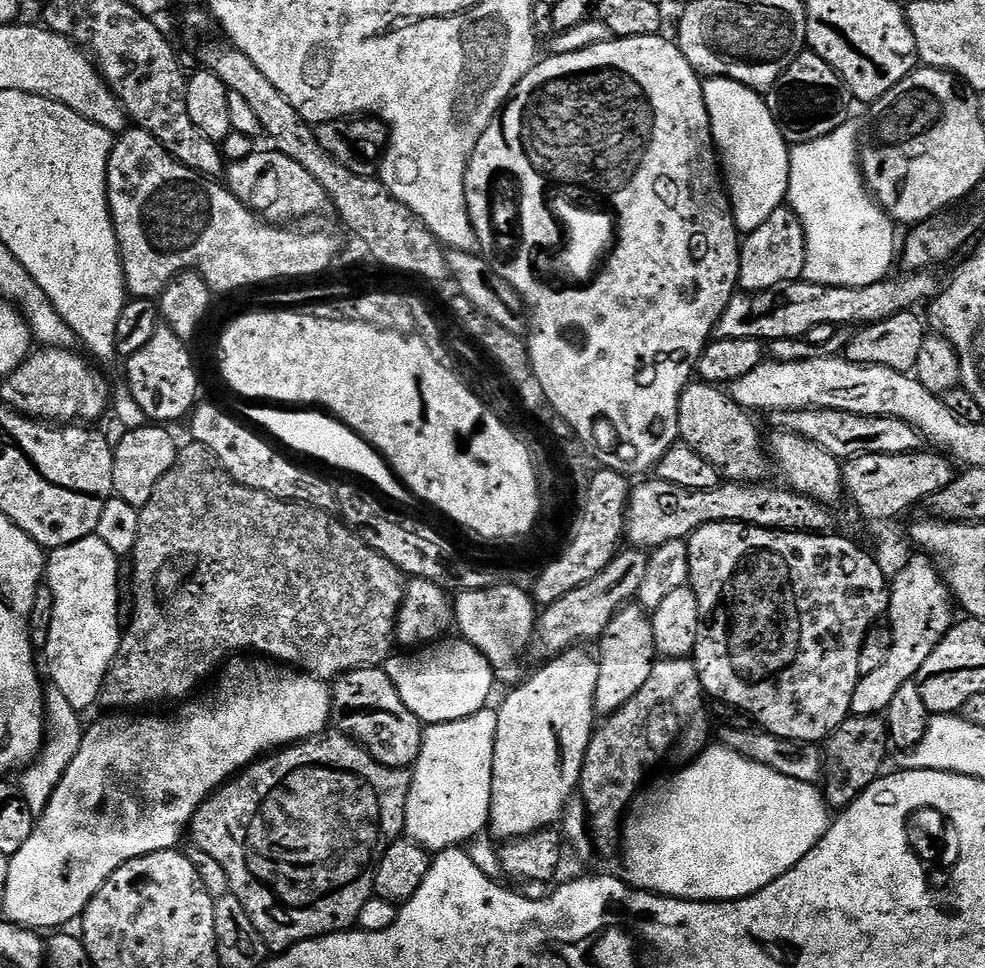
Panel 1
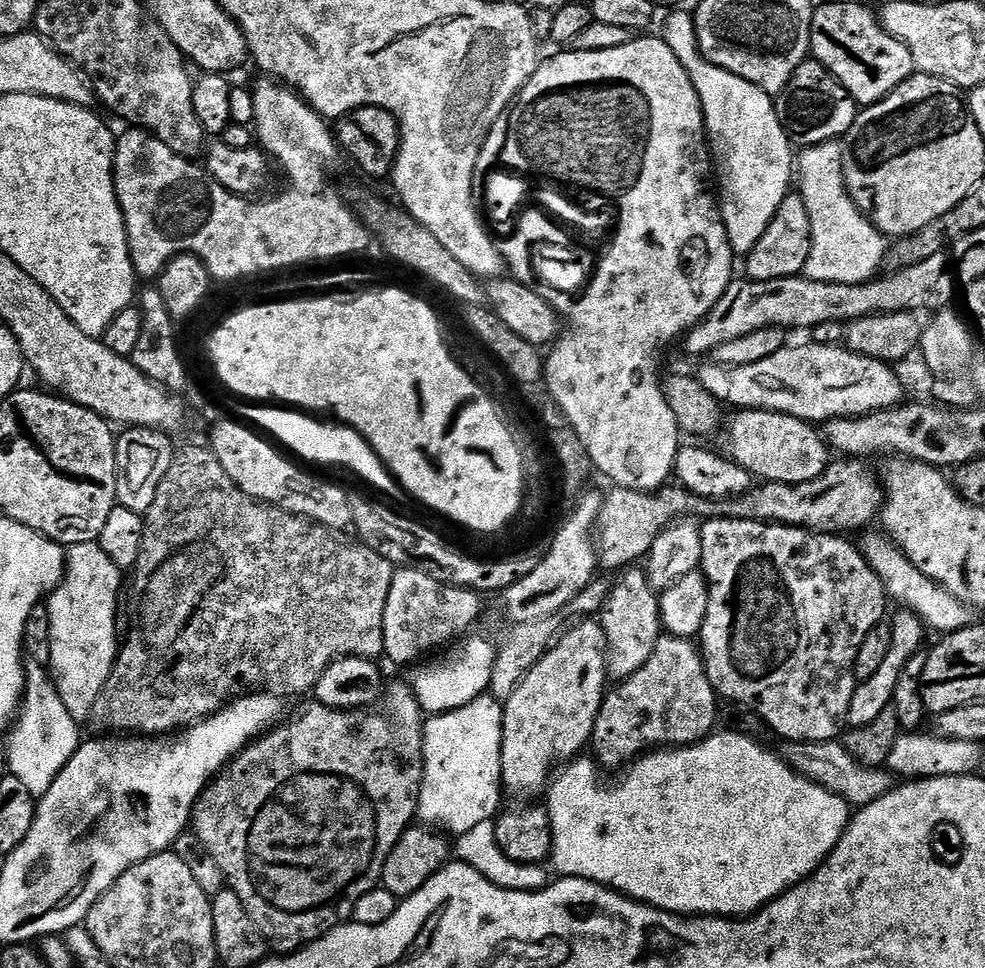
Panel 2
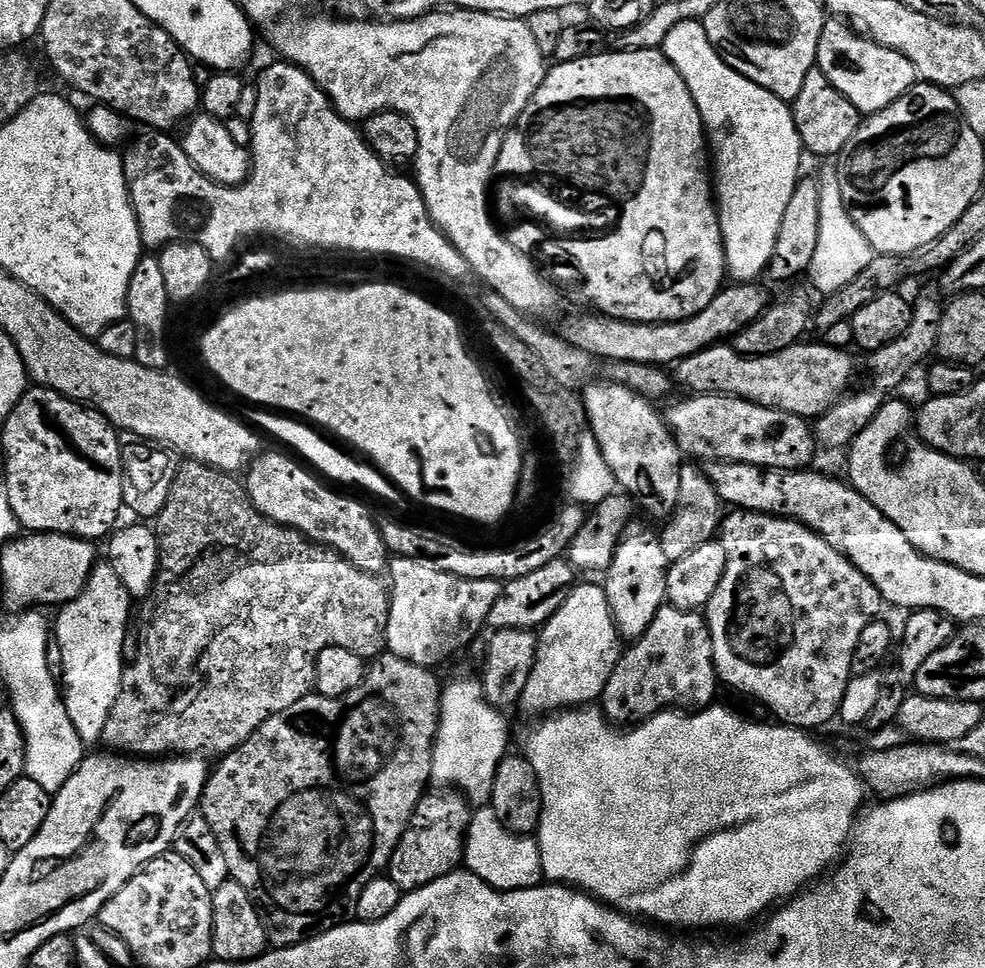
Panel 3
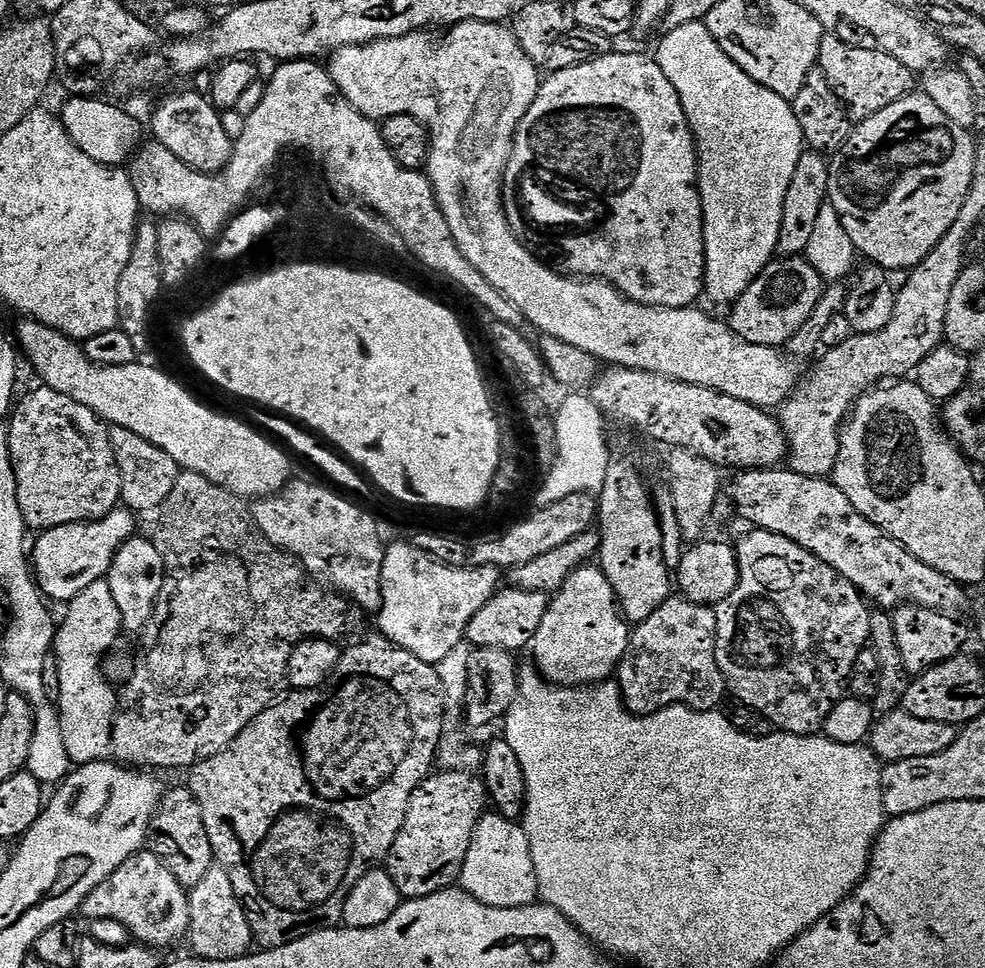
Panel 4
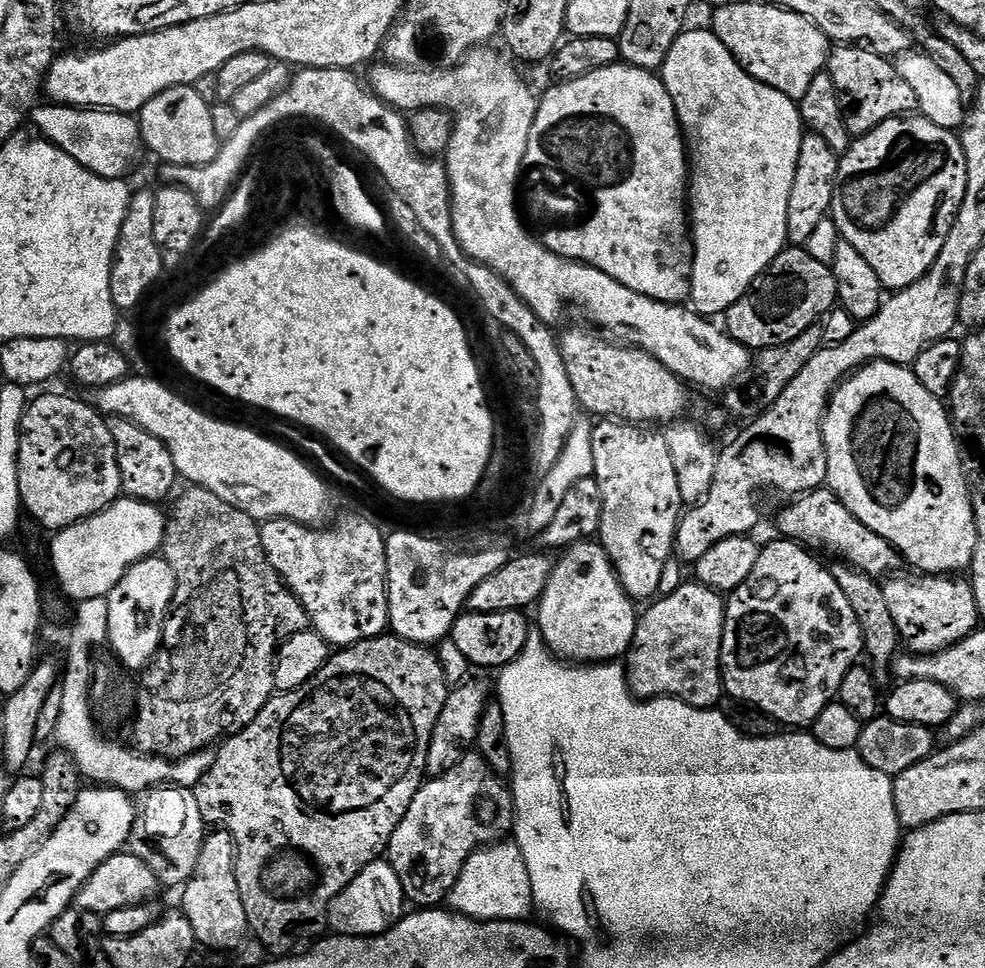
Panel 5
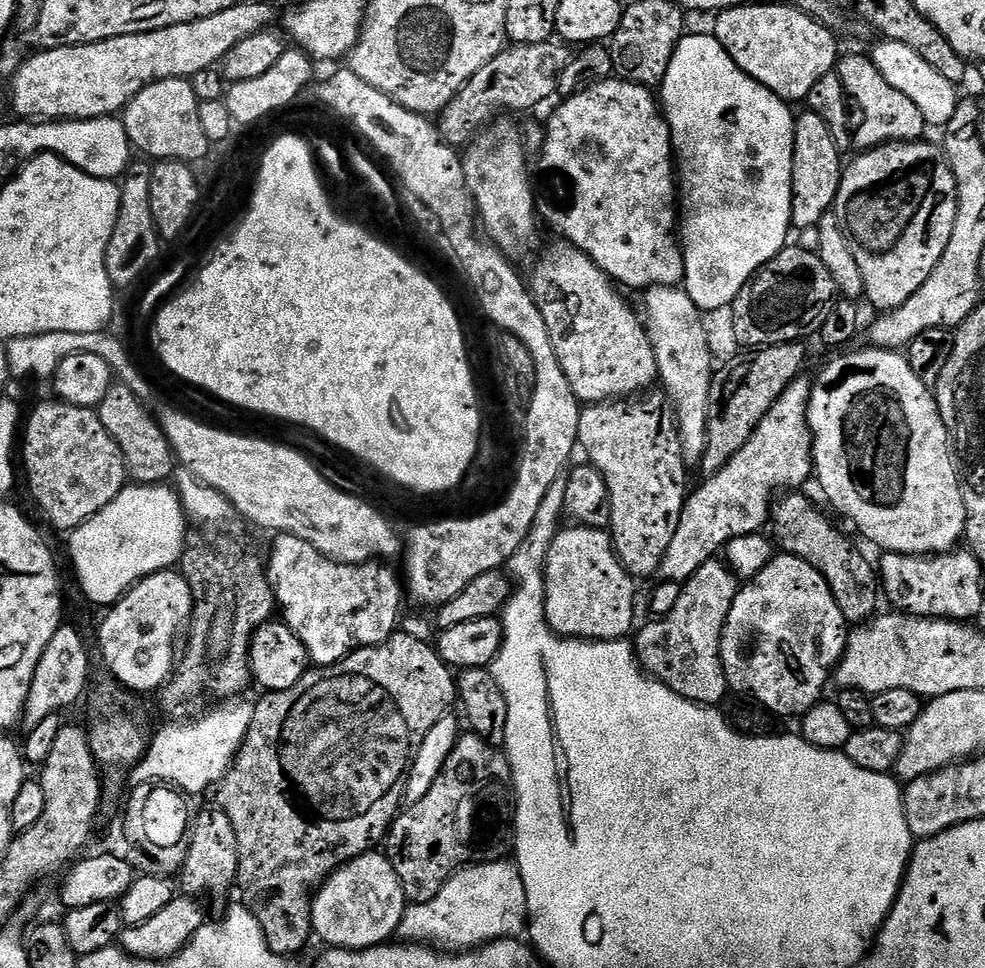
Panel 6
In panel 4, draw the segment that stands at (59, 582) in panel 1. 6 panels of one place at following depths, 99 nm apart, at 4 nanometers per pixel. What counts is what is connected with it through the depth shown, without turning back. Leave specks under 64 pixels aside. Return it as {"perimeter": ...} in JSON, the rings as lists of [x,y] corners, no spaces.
{"perimeter":[[[107,579],[86,586],[73,600],[67,601],[64,620],[59,621],[56,629],[54,655],[58,662],[58,682],[60,698],[58,711],[62,726],[62,742],[66,742],[66,754],[73,765],[92,764],[95,760],[108,760],[112,751],[112,718],[114,715],[114,688],[100,673],[100,665],[110,646],[122,635],[118,602],[114,602],[114,594],[110,594]]]}

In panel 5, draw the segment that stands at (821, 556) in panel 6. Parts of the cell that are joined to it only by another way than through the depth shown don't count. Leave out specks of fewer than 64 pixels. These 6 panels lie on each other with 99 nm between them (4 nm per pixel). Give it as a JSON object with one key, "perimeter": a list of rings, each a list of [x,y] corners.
{"perimeter":[[[836,562],[836,565],[831,565],[830,571],[838,582],[838,586],[842,586],[842,594],[846,594],[846,598],[850,601],[850,606],[854,610],[854,618],[858,618],[858,626],[862,630],[864,639],[864,652],[872,659],[870,664],[876,684],[881,690],[887,689],[894,680],[892,667],[898,655],[902,638],[898,634],[898,626],[894,626],[890,605],[886,603],[884,585],[877,577],[867,576],[865,572],[858,571],[851,564]]]}

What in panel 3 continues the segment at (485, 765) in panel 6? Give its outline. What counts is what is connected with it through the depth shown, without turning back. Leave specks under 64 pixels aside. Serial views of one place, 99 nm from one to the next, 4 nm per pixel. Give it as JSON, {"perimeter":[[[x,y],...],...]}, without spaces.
{"perimeter":[[[452,790],[429,791],[416,804],[414,814],[394,850],[386,869],[387,879],[398,886],[401,894],[416,892],[430,882],[448,876],[461,867],[464,858],[464,839],[473,809],[463,795]]]}

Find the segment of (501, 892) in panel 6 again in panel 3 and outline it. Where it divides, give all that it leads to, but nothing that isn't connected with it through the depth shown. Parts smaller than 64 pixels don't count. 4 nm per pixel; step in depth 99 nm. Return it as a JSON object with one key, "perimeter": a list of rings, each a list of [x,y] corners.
{"perimeter":[[[480,806],[473,811],[464,839],[463,867],[473,872],[497,892],[517,892],[541,887],[544,880],[540,846],[532,836],[515,836],[498,822],[491,806]]]}

